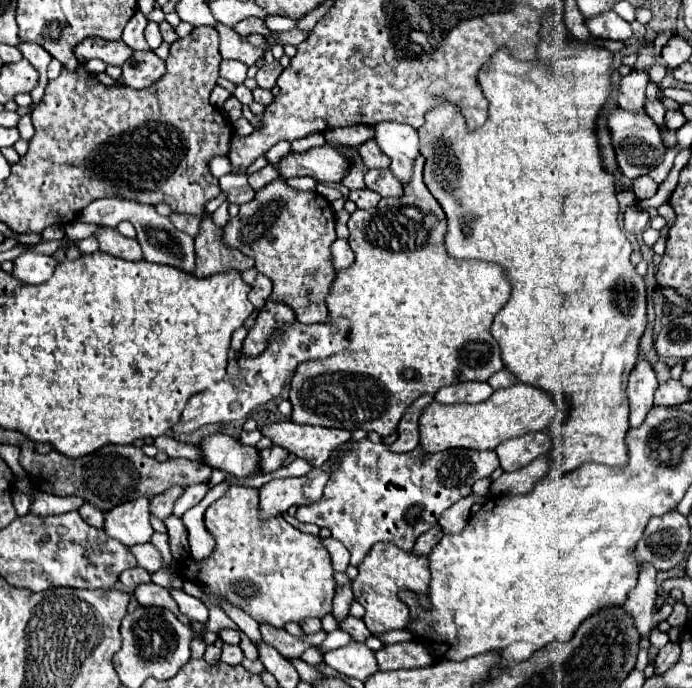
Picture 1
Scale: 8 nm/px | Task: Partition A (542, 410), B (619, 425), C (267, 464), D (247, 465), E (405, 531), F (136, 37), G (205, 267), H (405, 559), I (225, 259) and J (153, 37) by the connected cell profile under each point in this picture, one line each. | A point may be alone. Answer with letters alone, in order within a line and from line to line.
A
B
C
D
E
F
G I
H
J

